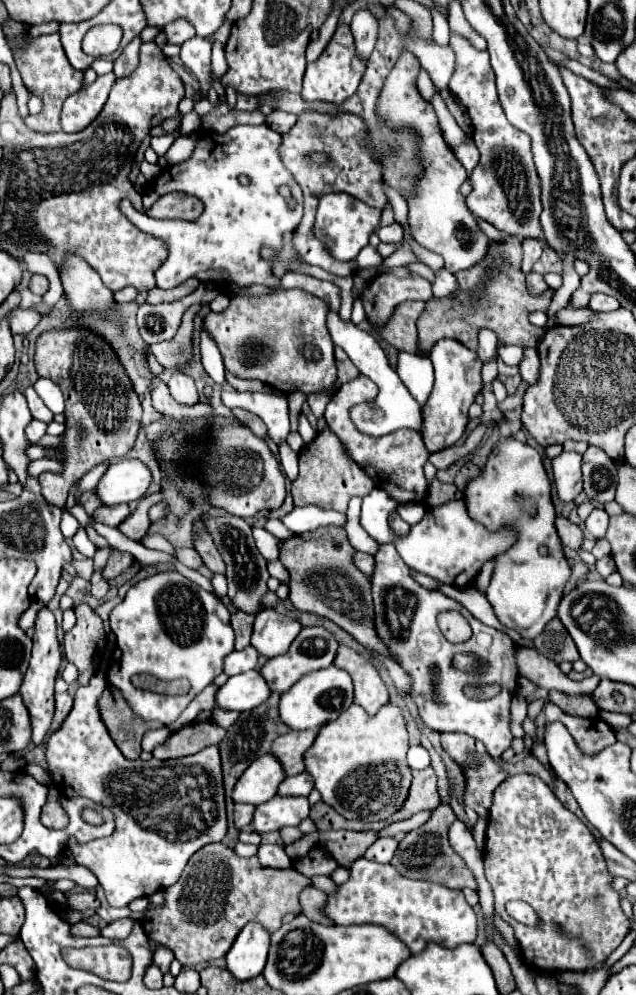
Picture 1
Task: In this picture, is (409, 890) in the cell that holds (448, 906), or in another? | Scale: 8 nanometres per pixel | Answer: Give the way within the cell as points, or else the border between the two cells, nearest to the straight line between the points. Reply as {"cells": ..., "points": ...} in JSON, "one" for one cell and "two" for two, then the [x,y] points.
{"cells":"one","points":[[441,914]]}

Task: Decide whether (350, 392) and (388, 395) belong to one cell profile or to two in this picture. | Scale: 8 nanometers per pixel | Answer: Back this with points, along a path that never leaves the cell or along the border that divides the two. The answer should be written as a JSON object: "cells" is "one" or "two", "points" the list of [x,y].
{"cells":"two","points":[[360,373],[369,377],[377,385],[379,394],[375,397],[375,401],[369,405],[356,404],[352,406],[349,413],[351,420]]}

